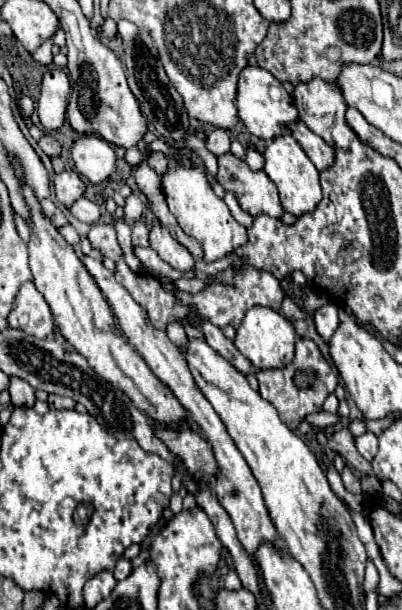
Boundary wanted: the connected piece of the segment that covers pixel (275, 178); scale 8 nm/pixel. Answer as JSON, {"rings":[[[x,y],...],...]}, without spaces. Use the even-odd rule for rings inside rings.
{"rings":[[[292,136],[274,138],[264,150],[264,158],[266,158],[264,172],[278,186],[280,202],[286,212],[302,216],[302,214],[310,212],[312,208],[316,208],[316,204],[322,200],[322,192],[320,192],[320,184],[318,184],[318,170]]]}

